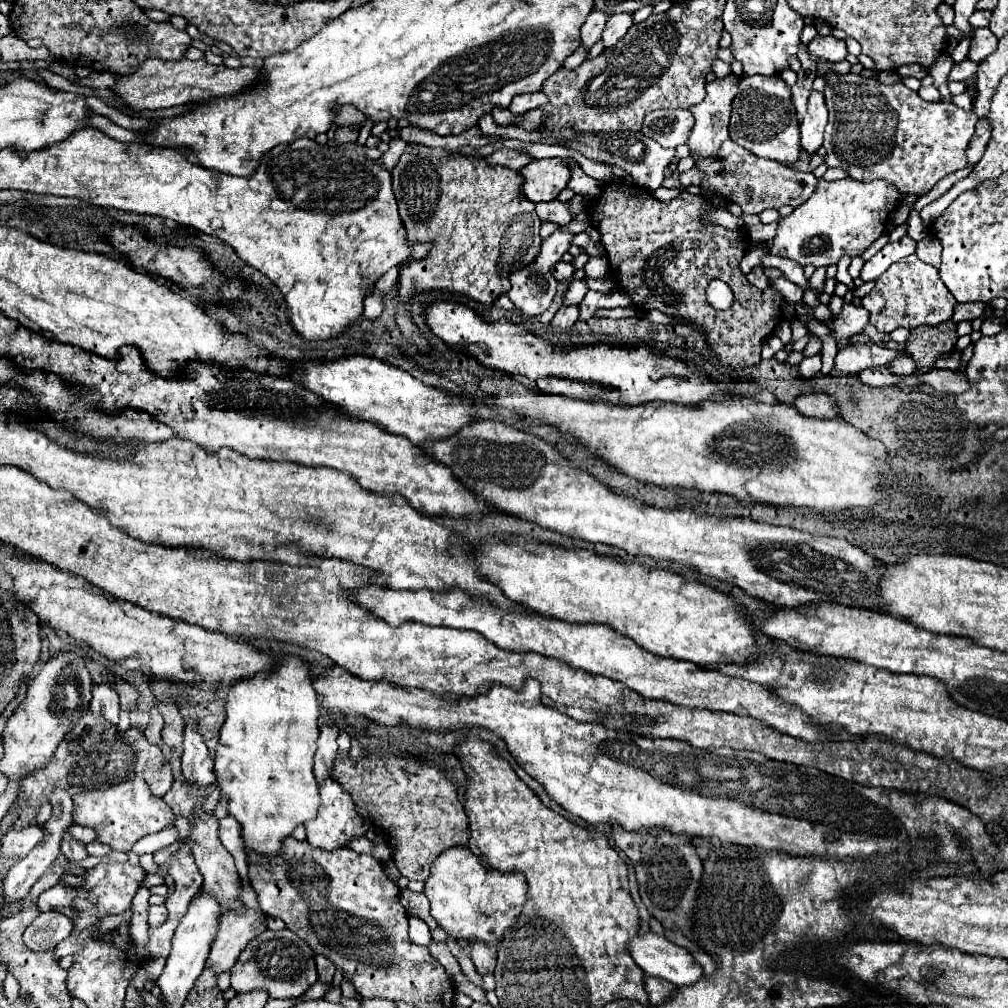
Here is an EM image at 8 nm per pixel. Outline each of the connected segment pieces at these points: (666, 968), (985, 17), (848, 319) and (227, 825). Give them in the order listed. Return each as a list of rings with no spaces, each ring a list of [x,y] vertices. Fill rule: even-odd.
[[[651,931],[633,937],[629,943],[629,953],[645,975],[667,979],[677,987],[697,983],[699,977],[703,977],[701,965],[687,949]]]
[[[975,11],[975,13],[971,15],[969,23],[971,23],[973,27],[987,27],[989,21],[991,21],[991,17],[993,17],[991,11]]]
[[[845,303],[845,305],[843,305],[843,311],[841,311],[841,313],[837,315],[837,319],[833,321],[831,335],[833,335],[835,341],[839,341],[839,339],[851,339],[853,335],[861,333],[867,323],[869,323],[867,309],[863,309],[861,305]]]
[[[227,815],[219,821],[219,837],[221,837],[221,843],[225,845],[225,849],[233,855],[235,859],[235,865],[237,865],[237,871],[239,871],[239,877],[243,883],[249,881],[247,877],[247,853],[245,853],[245,841],[243,841],[243,833],[241,833],[241,825],[237,823],[235,817]]]

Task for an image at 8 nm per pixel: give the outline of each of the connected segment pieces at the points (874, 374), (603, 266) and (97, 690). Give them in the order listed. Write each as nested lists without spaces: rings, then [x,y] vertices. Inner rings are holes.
[[[879,367],[879,369],[865,369],[859,373],[859,379],[865,385],[873,385],[873,387],[883,387],[883,385],[895,385],[899,379],[887,369],[887,367]]]
[[[591,257],[585,265],[585,275],[589,275],[591,279],[603,279],[607,275],[607,261],[599,257]]]
[[[99,683],[93,687],[93,699],[89,705],[95,713],[103,715],[107,721],[117,725],[119,721],[119,695],[113,689],[113,685]]]

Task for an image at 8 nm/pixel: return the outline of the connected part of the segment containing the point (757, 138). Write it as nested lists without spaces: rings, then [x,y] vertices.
[[[755,75],[739,79],[739,93],[733,99],[729,135],[735,143],[739,143],[757,157],[775,159],[785,165],[797,161],[801,153],[799,125],[795,119],[795,109],[791,105],[791,91],[785,87],[785,81],[779,75]]]

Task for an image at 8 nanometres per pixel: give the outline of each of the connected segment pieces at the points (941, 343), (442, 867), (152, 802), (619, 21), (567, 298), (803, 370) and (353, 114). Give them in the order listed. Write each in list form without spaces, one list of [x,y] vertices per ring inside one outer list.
[[[939,323],[935,327],[915,327],[911,329],[909,339],[905,341],[905,351],[913,357],[917,363],[915,375],[921,377],[925,371],[935,369],[935,361],[941,355],[947,355],[955,349],[957,333],[955,323]]]
[[[451,847],[443,851],[431,865],[431,875],[425,881],[431,915],[453,937],[475,937],[485,943],[503,937],[503,931],[515,923],[527,897],[527,881],[519,871],[501,873],[483,867],[481,859],[469,847]]]
[[[139,777],[109,787],[107,791],[87,791],[73,795],[73,823],[89,827],[97,833],[97,841],[111,847],[113,851],[129,851],[141,837],[159,833],[173,825],[175,813],[161,797],[155,797],[147,783]]]
[[[613,15],[607,21],[607,25],[603,29],[603,37],[601,37],[605,49],[613,47],[629,31],[631,25],[633,25],[633,15]]]
[[[571,281],[571,283],[569,283],[569,289],[567,289],[565,295],[563,295],[563,305],[579,305],[581,299],[583,299],[583,295],[585,295],[587,291],[589,291],[589,289],[587,289],[585,281]]]
[[[813,355],[813,357],[805,357],[799,363],[799,377],[801,379],[811,379],[811,375],[821,371],[821,355]]]
[[[339,107],[337,109],[337,119],[335,125],[337,127],[357,127],[361,129],[365,125],[365,117],[359,115],[359,111],[355,111],[355,107]]]

